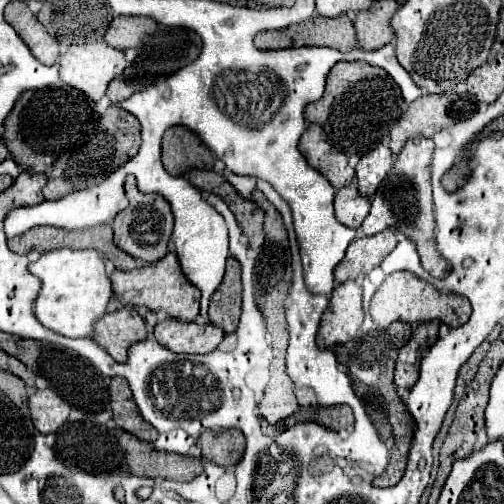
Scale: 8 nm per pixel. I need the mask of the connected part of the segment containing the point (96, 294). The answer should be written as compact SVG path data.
M58 249L44 253L28 271L40 277L42 287L34 301L36 319L50 331L64 337L90 337L92 323L106 313L106 303L112 297L110 279L104 273L104 261L98 251L72 251Z

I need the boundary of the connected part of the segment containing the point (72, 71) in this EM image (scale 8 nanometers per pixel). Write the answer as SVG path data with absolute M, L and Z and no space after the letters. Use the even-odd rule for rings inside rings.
M92 41L84 45L72 45L68 53L60 57L60 79L72 89L84 93L90 101L98 101L106 93L108 83L114 77L118 77L124 71L124 67L126 67L124 53L120 53L118 49L108 49L104 41Z

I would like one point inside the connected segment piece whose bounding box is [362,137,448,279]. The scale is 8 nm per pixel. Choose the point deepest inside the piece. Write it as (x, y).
(404, 202)

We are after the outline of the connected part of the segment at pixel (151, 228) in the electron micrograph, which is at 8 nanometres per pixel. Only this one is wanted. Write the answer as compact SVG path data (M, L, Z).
M132 175L126 177L124 189L126 189L126 197L128 197L130 205L122 213L118 213L116 219L112 221L114 243L124 253L132 255L134 259L140 259L144 263L156 263L168 253L168 241L170 241L170 235L172 235L172 227L174 227L170 205L160 195L140 193L136 189L136 179Z

